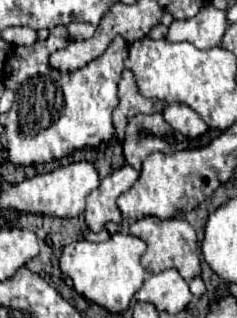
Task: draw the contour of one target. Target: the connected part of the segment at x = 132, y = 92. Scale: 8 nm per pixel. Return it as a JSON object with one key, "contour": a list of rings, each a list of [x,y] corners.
{"contour":[[[130,70],[122,72],[120,84],[118,84],[118,98],[120,98],[120,104],[116,106],[116,110],[112,114],[114,130],[116,130],[118,140],[124,140],[124,128],[126,128],[126,122],[132,116],[136,116],[136,114],[154,114],[154,112],[162,112],[164,110],[164,104],[160,100],[144,98],[138,92],[134,74]]]}

